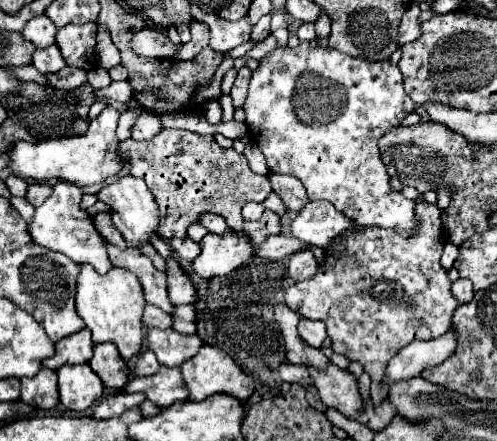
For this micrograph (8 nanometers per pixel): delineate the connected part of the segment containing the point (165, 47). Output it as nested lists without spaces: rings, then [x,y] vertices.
[[[146,27],[134,35],[132,51],[148,59],[172,59],[180,51],[180,45],[174,45],[164,29]]]

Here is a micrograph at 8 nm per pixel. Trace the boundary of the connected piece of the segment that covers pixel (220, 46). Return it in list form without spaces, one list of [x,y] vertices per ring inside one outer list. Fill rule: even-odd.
[[[190,4],[191,14],[210,27],[210,47],[216,53],[226,53],[232,51],[234,47],[246,43],[250,39],[250,23],[248,17],[242,17],[238,21],[228,21],[222,19],[216,13],[206,13],[202,7],[196,4]]]

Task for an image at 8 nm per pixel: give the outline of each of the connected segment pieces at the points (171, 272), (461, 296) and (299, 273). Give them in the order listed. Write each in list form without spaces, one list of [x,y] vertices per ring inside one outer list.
[[[168,259],[166,261],[168,265],[168,295],[170,295],[170,301],[174,305],[182,305],[182,303],[194,303],[196,301],[196,287],[194,283],[190,281],[190,277],[182,271],[180,263],[176,259]]]
[[[458,279],[458,281],[454,281],[454,283],[452,283],[452,295],[454,295],[454,299],[458,301],[458,305],[470,303],[472,297],[474,297],[472,283],[468,283],[466,279]]]
[[[306,249],[306,251],[298,251],[290,257],[290,267],[288,273],[294,281],[304,281],[304,279],[312,279],[312,275],[316,275],[318,271],[318,263],[314,259],[314,255]]]

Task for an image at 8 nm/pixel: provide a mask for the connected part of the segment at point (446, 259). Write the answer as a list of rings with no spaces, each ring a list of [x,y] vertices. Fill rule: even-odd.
[[[450,241],[444,245],[444,253],[442,253],[442,259],[440,259],[440,265],[448,271],[452,265],[454,265],[454,261],[456,261],[456,257],[458,257],[458,247],[456,245],[452,245]]]

